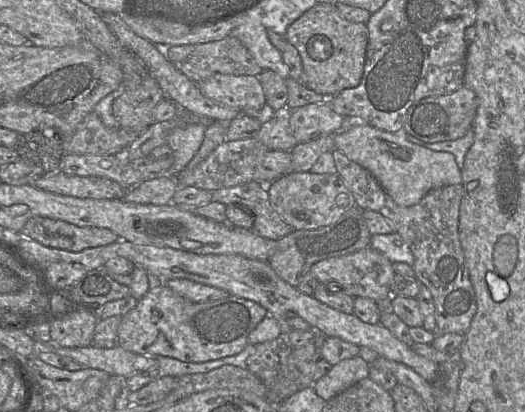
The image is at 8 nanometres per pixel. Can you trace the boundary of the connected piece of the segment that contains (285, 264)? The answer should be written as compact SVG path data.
M354 206L337 221L314 230L293 230L276 240L275 251L269 264L285 282L297 287L311 267L324 259L340 257L370 246L371 234L363 217L364 209Z

